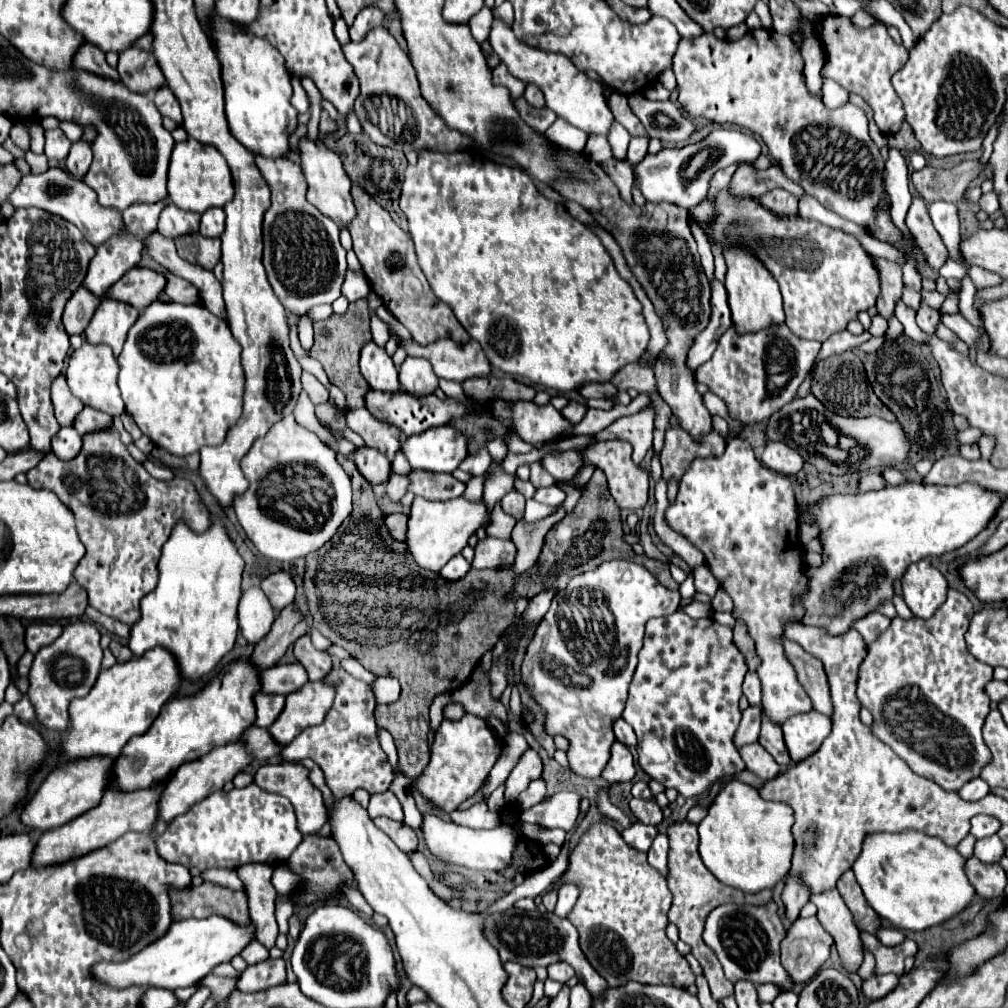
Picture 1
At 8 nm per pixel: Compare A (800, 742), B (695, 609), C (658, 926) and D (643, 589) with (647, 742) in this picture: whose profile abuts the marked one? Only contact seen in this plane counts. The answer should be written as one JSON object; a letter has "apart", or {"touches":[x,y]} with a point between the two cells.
{"A":"apart","B":{"touches":[694,618]},"C":"apart","D":{"touches":[638,653]}}

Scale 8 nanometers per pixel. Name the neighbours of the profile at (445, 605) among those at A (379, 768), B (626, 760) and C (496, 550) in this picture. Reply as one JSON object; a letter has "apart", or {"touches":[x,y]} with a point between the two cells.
{"A":{"touches":[375,716]},"B":"apart","C":{"touches":[491,568]}}

